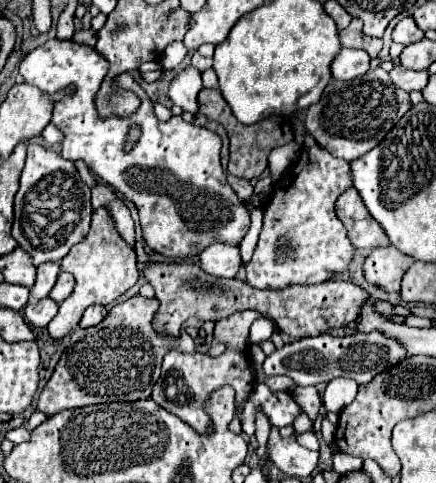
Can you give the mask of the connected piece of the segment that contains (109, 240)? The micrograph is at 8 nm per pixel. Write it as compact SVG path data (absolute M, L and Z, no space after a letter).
M96 208L92 212L92 224L88 236L84 236L82 242L74 244L70 252L60 260L62 270L70 272L76 280L74 292L60 304L58 314L54 320L48 324L48 334L52 338L64 338L66 334L72 332L72 326L80 322L82 312L92 306L102 302L102 306L114 302L120 298L128 288L132 288L138 280L138 266L136 266L136 252L134 248L122 240L122 236L116 230L116 224L112 216L106 212L106 208Z

